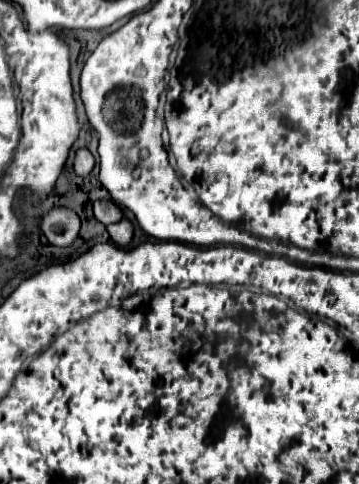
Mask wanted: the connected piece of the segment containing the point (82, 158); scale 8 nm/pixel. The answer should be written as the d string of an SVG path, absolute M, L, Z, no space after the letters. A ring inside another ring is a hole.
M87 147L77 149L77 153L75 153L75 173L81 175L81 177L85 177L85 175L91 173L93 165L95 165L95 159L93 159L93 155L89 153L89 149L87 149Z

